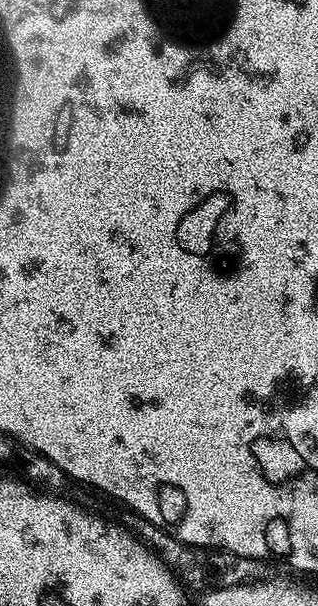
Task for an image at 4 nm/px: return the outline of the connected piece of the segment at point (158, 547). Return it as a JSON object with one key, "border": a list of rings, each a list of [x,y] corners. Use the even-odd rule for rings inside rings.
{"border":[[[127,509],[122,512],[122,526],[135,538],[159,556],[161,562],[171,570],[171,574],[179,580],[184,588],[203,587],[202,589],[214,589],[216,587],[236,587],[237,585],[249,585],[250,583],[266,583],[268,560],[254,559],[253,557],[241,557],[232,551],[226,551],[220,547],[198,547],[189,545],[178,539],[172,532],[163,527],[153,525],[145,517],[141,517],[136,511]]]}

